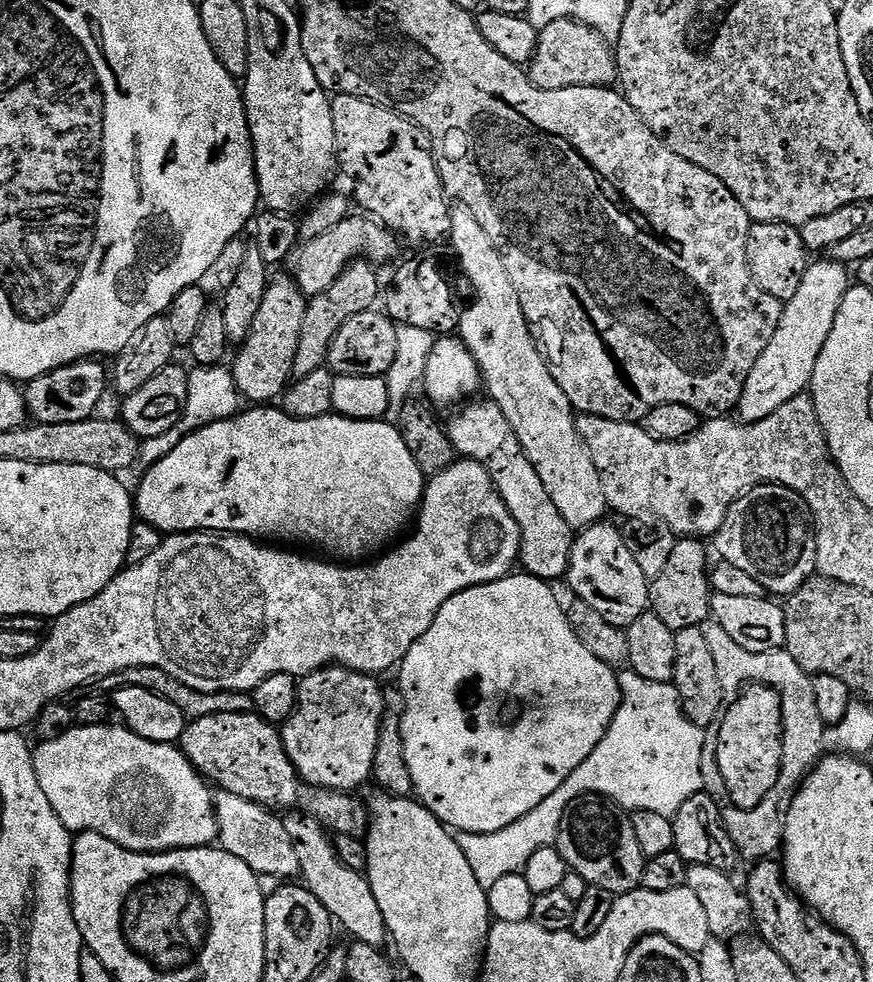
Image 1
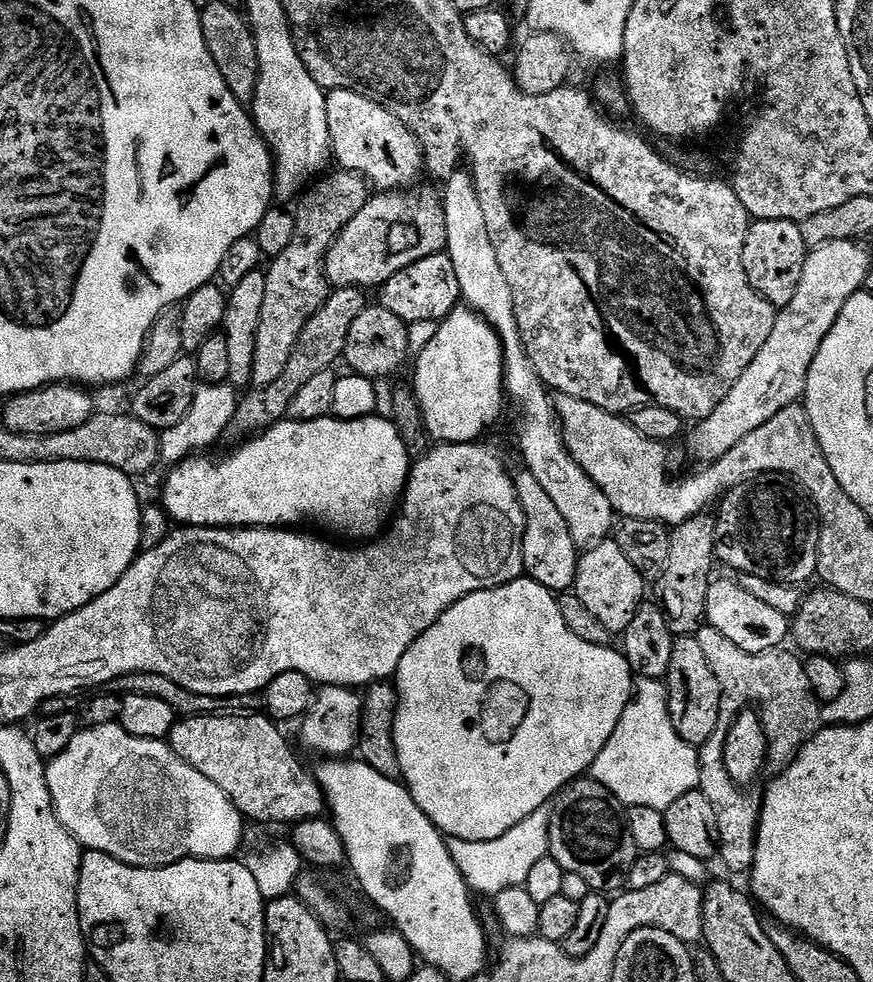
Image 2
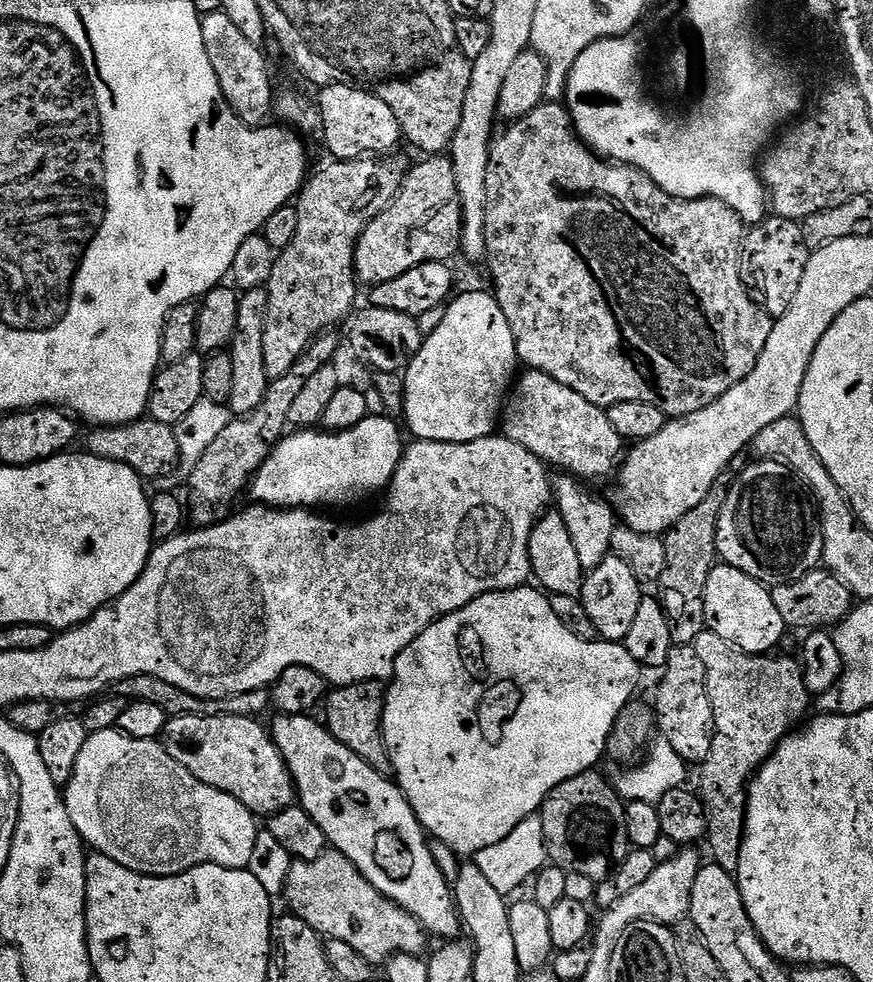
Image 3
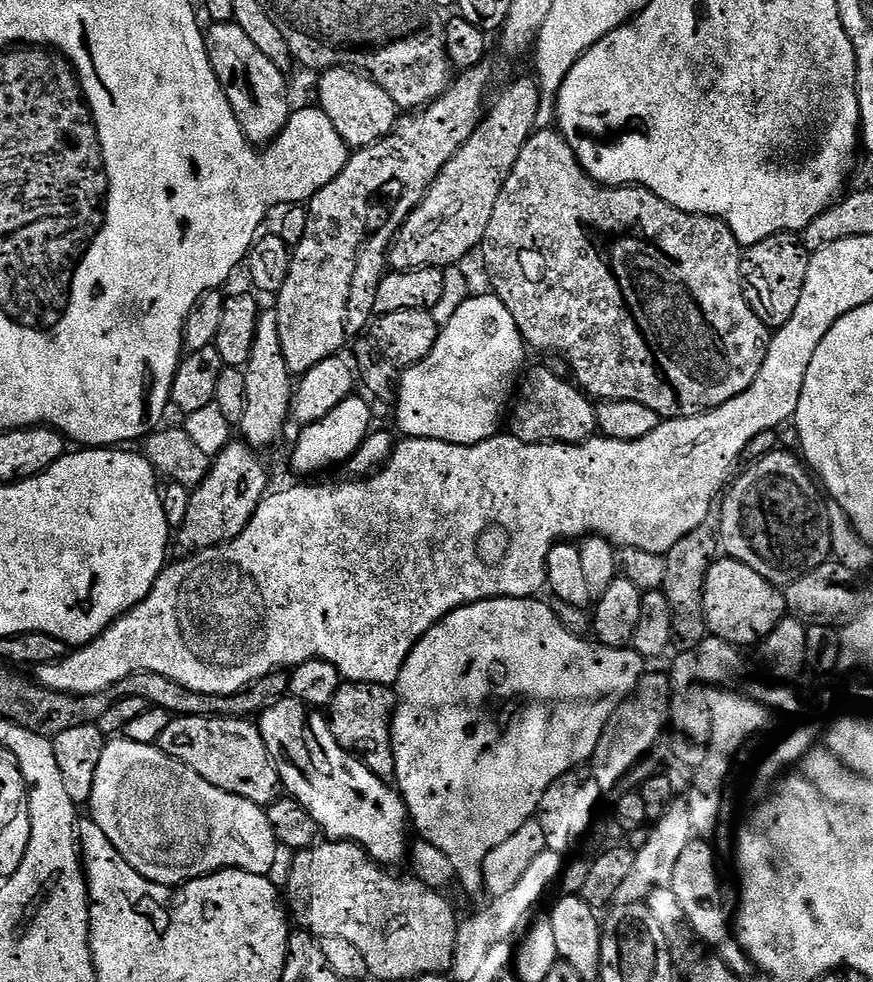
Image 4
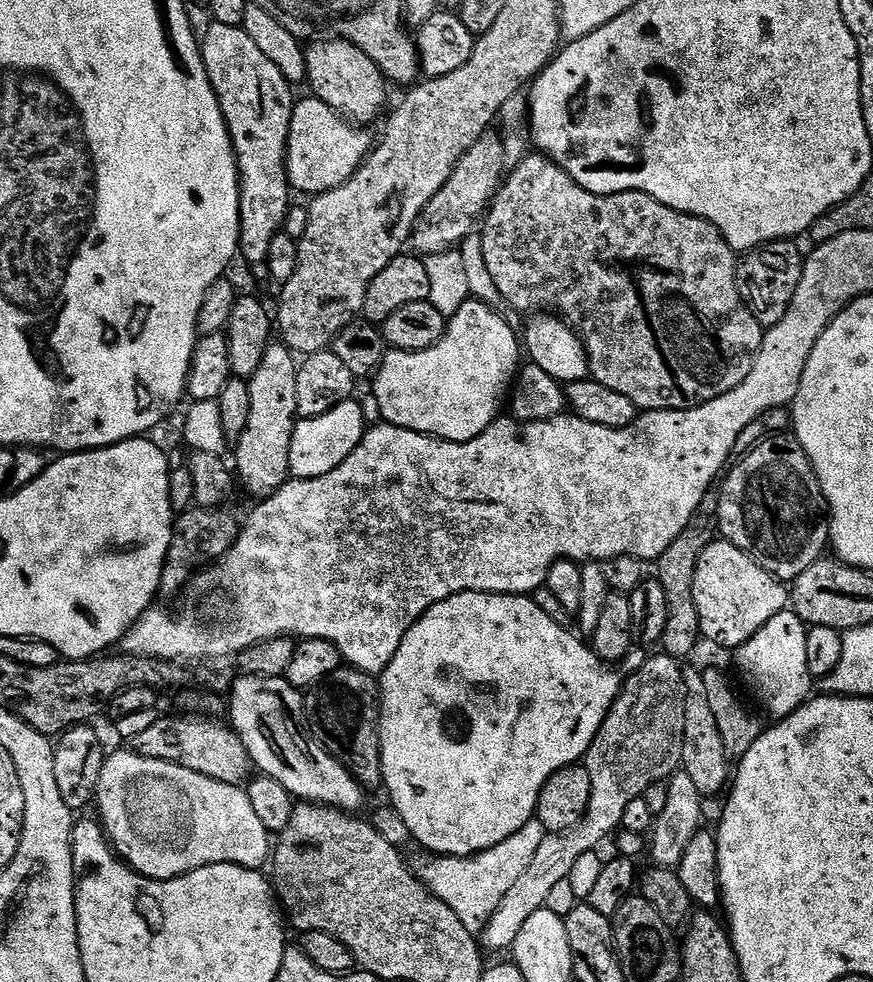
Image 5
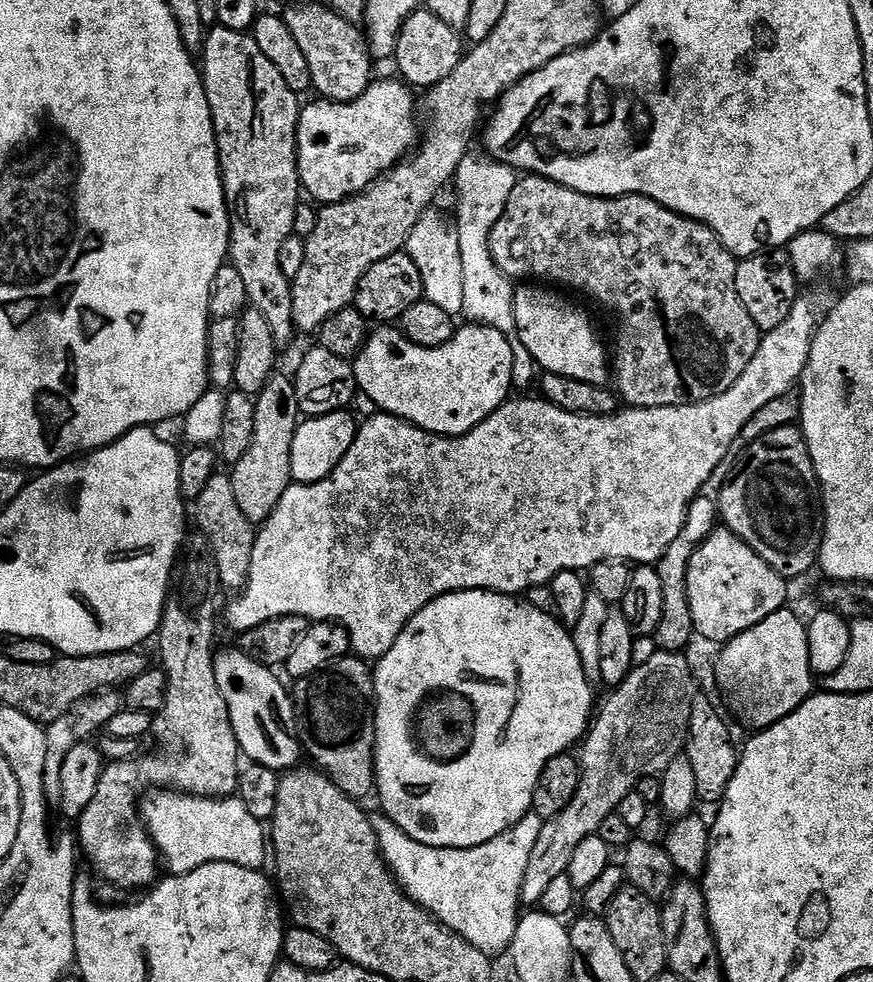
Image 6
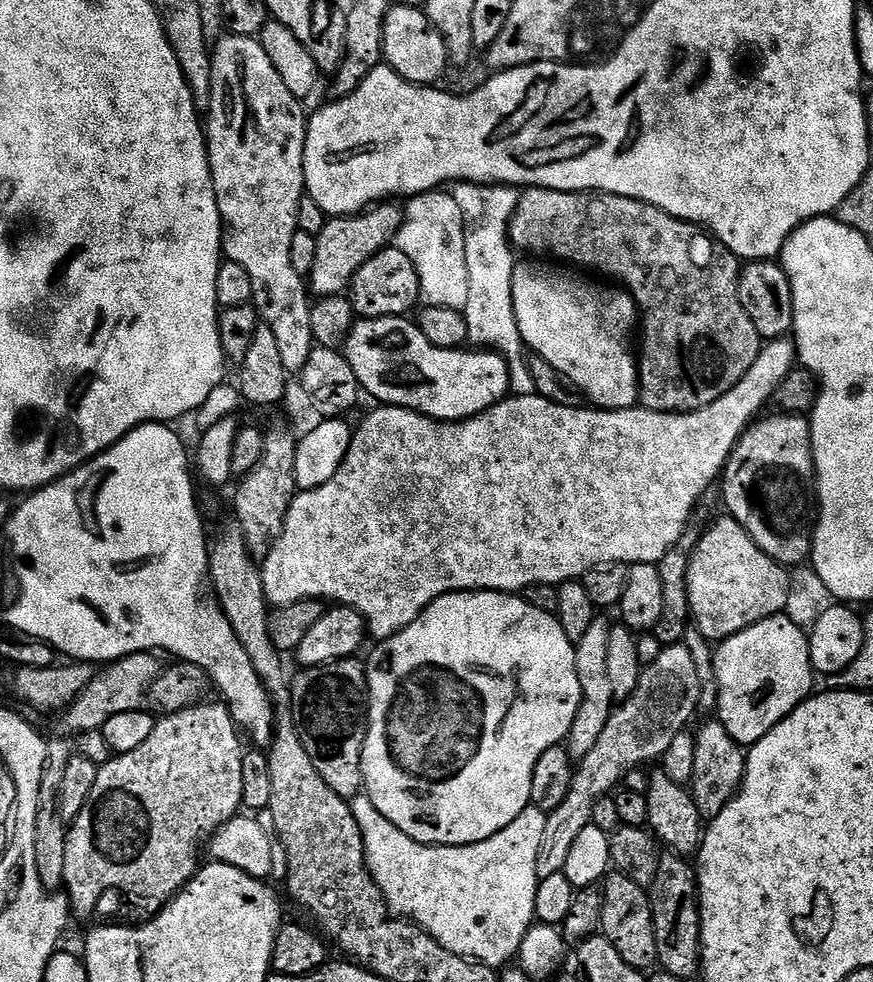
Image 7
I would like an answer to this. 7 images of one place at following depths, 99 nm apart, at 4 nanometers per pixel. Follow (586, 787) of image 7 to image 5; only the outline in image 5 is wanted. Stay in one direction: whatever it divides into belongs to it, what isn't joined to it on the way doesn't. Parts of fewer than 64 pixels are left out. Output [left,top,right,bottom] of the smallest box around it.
[482,654,688,953]

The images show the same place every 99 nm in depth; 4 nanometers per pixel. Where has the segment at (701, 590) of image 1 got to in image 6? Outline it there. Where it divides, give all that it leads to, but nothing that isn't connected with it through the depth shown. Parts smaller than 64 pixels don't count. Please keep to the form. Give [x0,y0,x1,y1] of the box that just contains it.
[654,494,718,653]

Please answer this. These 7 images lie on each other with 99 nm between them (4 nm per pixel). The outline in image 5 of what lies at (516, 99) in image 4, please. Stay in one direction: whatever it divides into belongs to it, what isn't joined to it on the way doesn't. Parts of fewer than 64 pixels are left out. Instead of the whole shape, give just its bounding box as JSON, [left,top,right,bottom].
[410,135,506,258]

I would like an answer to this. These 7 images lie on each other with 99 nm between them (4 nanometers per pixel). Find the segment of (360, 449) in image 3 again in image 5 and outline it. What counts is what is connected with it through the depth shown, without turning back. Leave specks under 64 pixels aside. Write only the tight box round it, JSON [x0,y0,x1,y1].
[290,399,366,480]

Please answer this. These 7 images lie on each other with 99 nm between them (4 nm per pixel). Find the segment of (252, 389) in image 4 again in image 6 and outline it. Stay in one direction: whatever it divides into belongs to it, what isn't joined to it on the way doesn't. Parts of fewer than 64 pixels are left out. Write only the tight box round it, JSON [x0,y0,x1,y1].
[230,374,302,525]

